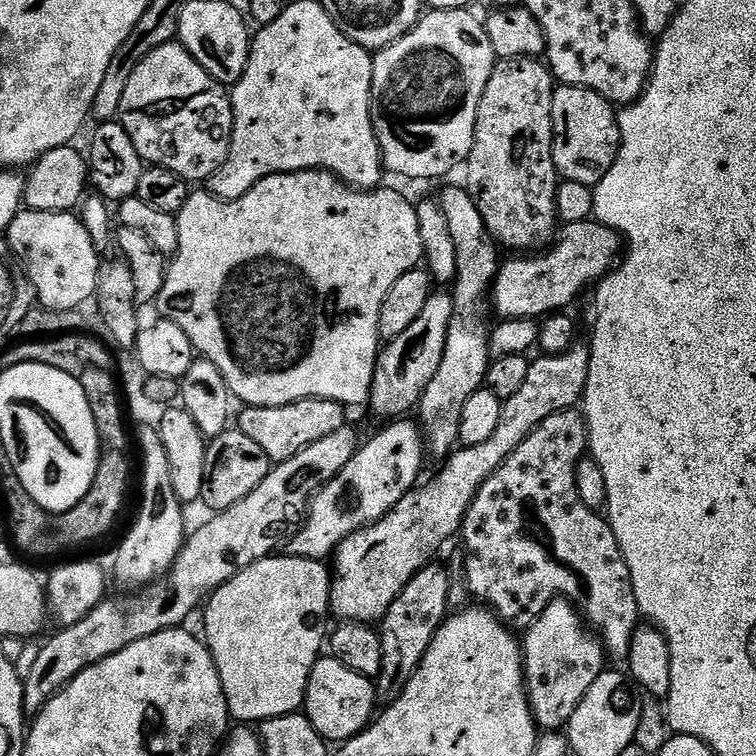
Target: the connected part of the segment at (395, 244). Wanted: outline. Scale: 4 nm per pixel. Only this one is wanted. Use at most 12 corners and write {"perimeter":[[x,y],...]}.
{"perimeter":[[193,191],[159,315],[241,405],[367,405],[416,204]]}

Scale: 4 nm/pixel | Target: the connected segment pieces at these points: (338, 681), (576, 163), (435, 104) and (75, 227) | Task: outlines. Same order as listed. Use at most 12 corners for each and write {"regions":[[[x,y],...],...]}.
{"regions":[[[331,654],[317,660],[303,715],[326,742],[378,712],[376,685]],[[557,87],[552,157],[564,180],[595,186],[620,149],[617,109]],[[432,10],[372,61],[384,166],[467,161],[497,59],[481,17]],[[21,210],[6,239],[43,307],[83,309],[102,256],[75,211]]]}

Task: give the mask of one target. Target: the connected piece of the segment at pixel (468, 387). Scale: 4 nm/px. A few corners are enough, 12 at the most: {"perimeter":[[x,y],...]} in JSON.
{"perimeter":[[467,187],[438,199],[458,250],[454,314],[420,399],[427,451],[460,444],[462,406],[488,379],[480,320],[502,256]]}

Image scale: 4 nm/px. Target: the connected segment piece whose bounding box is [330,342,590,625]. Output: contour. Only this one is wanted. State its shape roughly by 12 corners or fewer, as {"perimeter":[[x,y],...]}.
{"perimeter":[[587,343],[528,365],[498,430],[443,461],[330,564],[330,612],[375,625],[546,418],[583,401]]}

